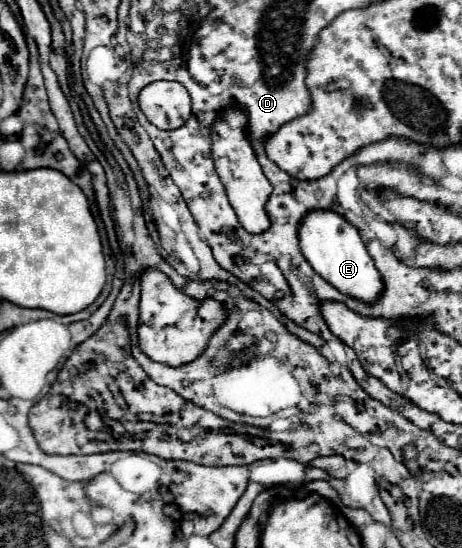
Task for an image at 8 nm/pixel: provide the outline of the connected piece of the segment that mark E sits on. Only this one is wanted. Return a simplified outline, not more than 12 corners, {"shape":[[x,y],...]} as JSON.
{"shape":[[309,210],[299,248],[343,294],[383,290],[359,230],[333,210]]}

